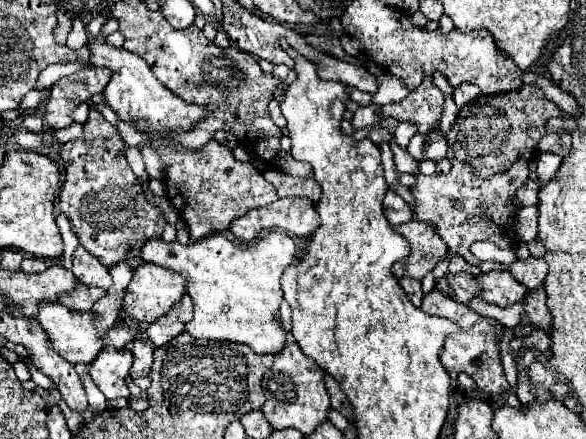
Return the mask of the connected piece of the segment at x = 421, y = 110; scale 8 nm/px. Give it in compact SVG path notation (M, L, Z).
M426 76L424 82L400 102L392 102L378 108L376 104L358 108L352 118L352 126L356 130L372 126L384 118L396 118L400 122L414 122L418 126L418 132L428 134L430 130L440 126L444 100L446 94L432 82L432 76Z

